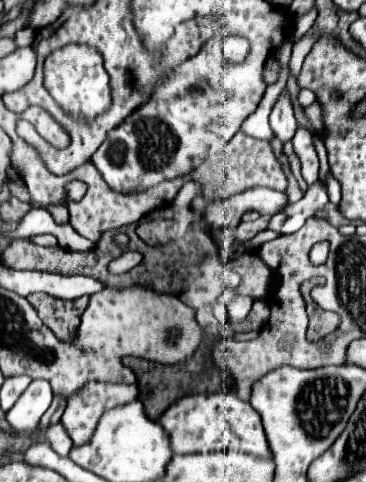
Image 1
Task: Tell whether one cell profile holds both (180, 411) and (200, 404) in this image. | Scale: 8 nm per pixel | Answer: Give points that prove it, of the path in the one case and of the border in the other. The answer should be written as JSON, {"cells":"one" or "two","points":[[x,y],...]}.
{"cells":"one","points":[[183,407]]}

